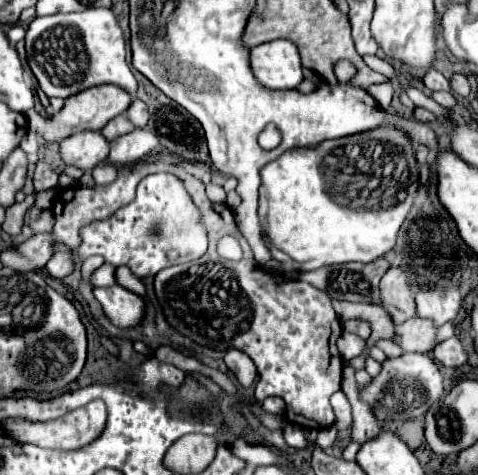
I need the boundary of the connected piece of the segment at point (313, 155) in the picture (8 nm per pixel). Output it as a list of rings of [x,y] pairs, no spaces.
[[[381,126],[369,132],[337,138],[337,140],[325,140],[317,146],[309,148],[291,148],[283,152],[277,160],[265,164],[261,168],[261,188],[259,188],[259,218],[265,228],[265,234],[271,242],[271,252],[273,258],[280,263],[285,275],[291,275],[294,272],[303,272],[321,268],[321,266],[331,266],[331,264],[343,264],[343,262],[373,262],[375,258],[385,256],[397,242],[397,232],[407,218],[415,196],[419,190],[419,164],[415,158],[415,146],[411,136],[407,136],[405,130],[395,128],[395,126]]]

